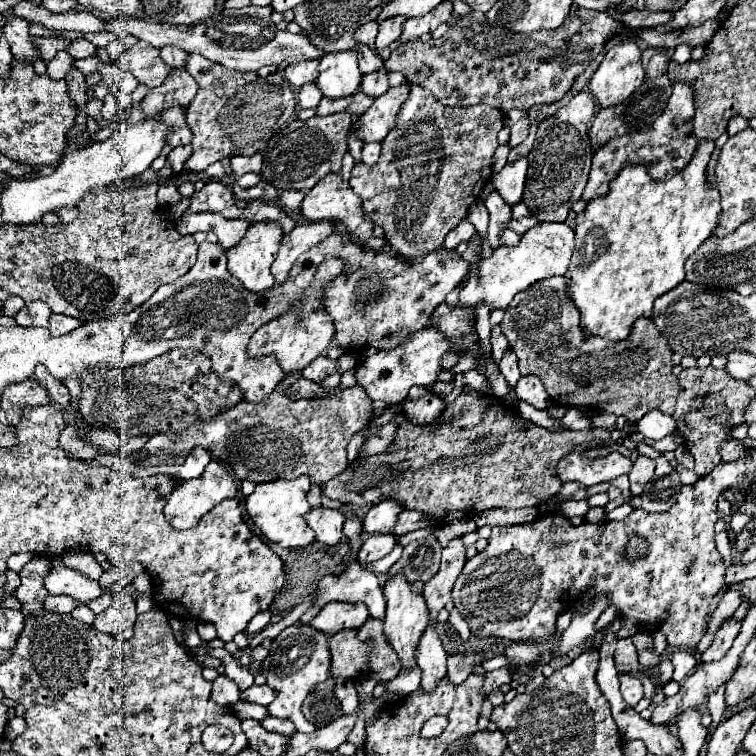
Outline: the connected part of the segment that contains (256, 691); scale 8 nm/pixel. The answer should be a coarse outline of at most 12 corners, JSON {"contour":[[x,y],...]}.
{"contour":[[266,684],[246,688],[240,698],[268,706],[274,700],[274,690]]}

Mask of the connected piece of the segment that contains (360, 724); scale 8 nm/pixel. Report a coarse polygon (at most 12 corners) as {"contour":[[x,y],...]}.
{"contour":[[358,718],[354,724],[348,742],[362,746],[364,736],[364,718]]}

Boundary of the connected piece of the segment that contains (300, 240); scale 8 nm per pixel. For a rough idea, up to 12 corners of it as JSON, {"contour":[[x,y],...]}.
{"contour":[[308,222],[282,238],[272,264],[276,282],[286,280],[300,254],[334,232],[334,222]]}

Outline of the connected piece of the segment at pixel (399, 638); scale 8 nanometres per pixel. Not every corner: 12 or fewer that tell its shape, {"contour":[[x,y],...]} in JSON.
{"contour":[[388,578],[384,634],[402,666],[430,620],[424,596],[402,578]]}

